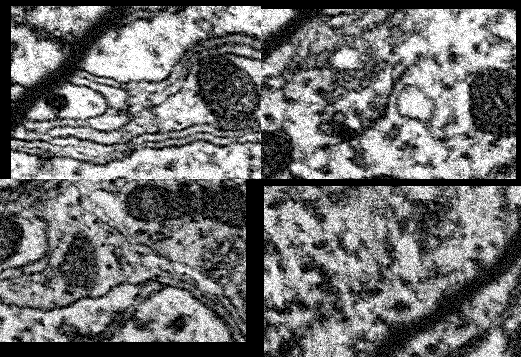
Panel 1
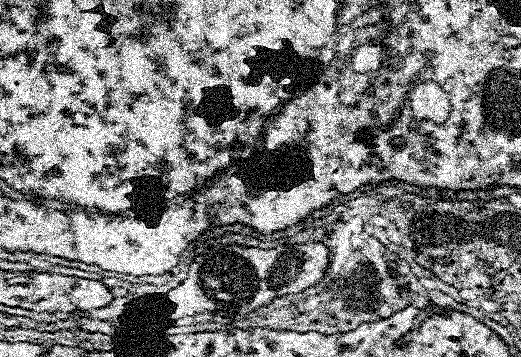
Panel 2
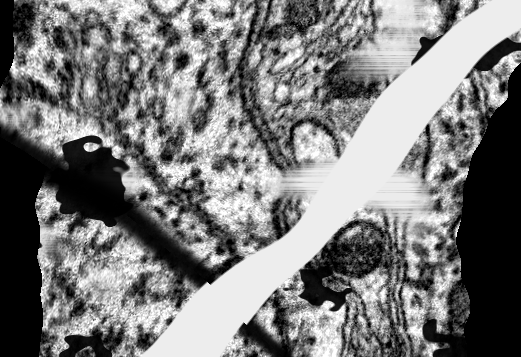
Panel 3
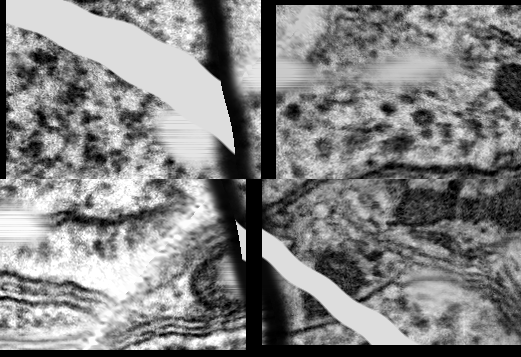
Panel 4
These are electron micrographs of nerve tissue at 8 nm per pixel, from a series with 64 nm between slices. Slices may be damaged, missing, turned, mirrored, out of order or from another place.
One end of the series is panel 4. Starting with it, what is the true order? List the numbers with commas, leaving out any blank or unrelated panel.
4, 3, 2, 1

